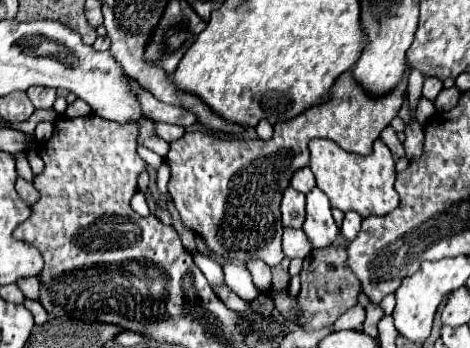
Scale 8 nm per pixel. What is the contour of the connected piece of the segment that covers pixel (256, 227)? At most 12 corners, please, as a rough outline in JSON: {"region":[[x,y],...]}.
{"region":[[342,74],[272,140],[186,132],[168,192],[232,262],[284,258],[280,200],[334,140],[368,156],[406,80],[382,98]]}

